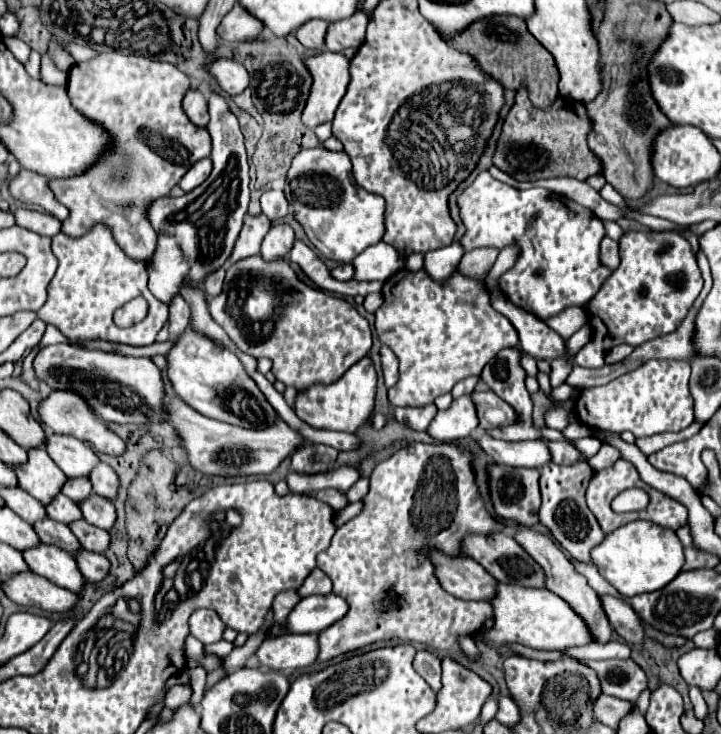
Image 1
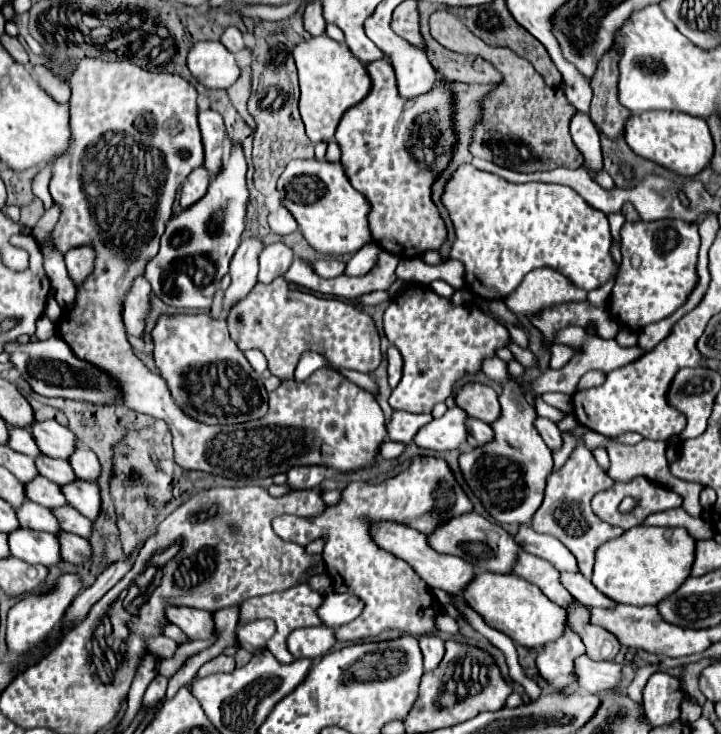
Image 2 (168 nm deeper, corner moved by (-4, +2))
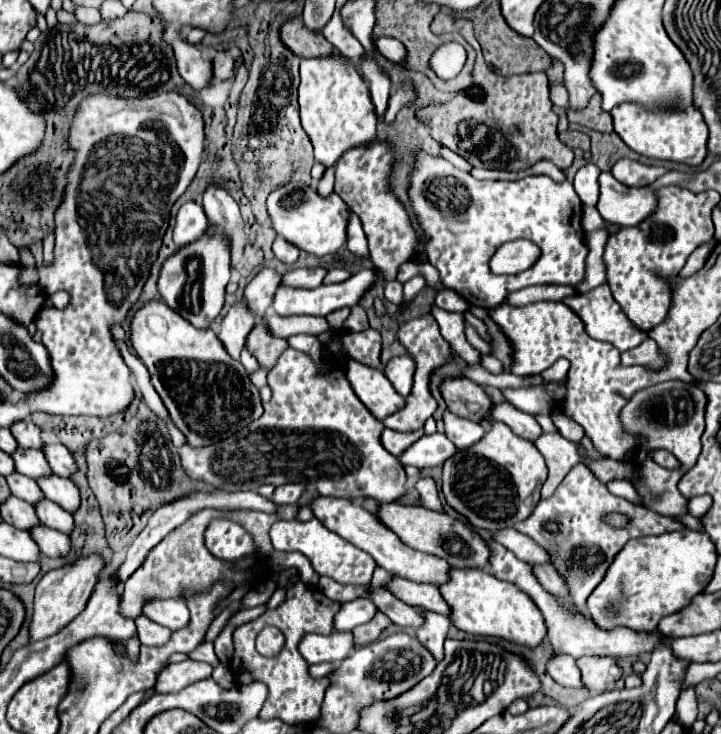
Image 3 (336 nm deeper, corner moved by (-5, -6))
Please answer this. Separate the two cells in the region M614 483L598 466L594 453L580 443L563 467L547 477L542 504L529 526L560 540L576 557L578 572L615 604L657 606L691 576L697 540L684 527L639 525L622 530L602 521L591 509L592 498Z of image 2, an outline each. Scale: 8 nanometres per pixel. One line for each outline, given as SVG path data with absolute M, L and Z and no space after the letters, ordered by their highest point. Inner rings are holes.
M580 443L563 467L559 471L551 472L551 475L547 477L542 504L534 513L532 522L529 523L534 531L560 540L576 557L578 572L588 580L592 578L597 549L607 541L617 539L625 533L621 527L602 521L591 509L592 498L597 493L612 488L614 483L614 479L598 466L594 453Z
M639 525L602 544L595 554L592 585L615 601L642 607L657 606L691 576L697 540L684 527Z

